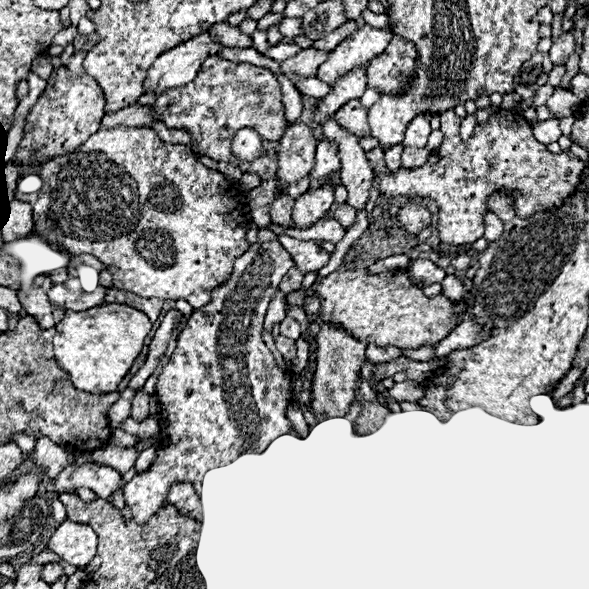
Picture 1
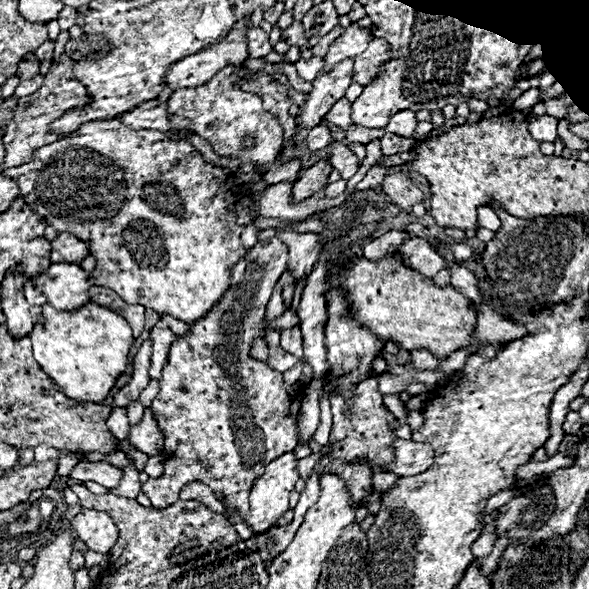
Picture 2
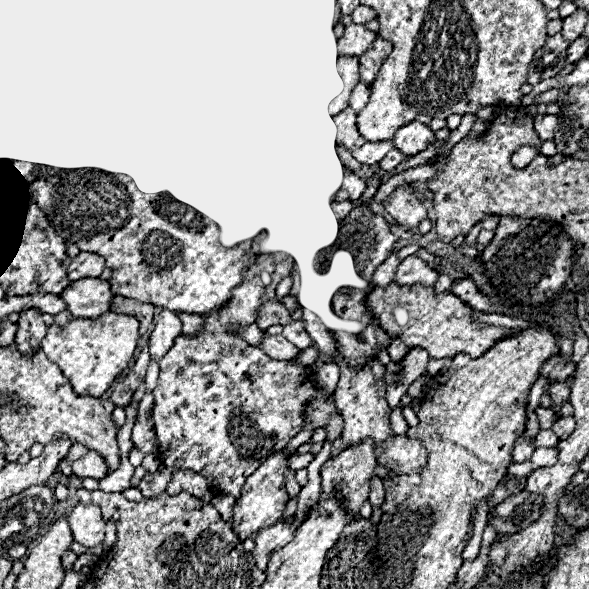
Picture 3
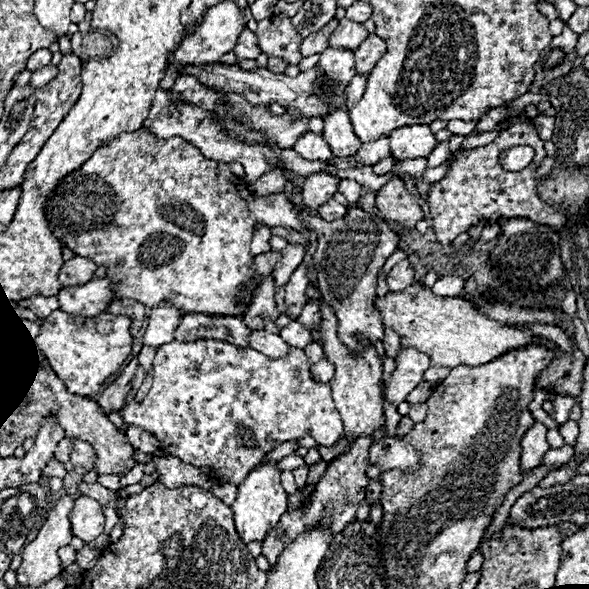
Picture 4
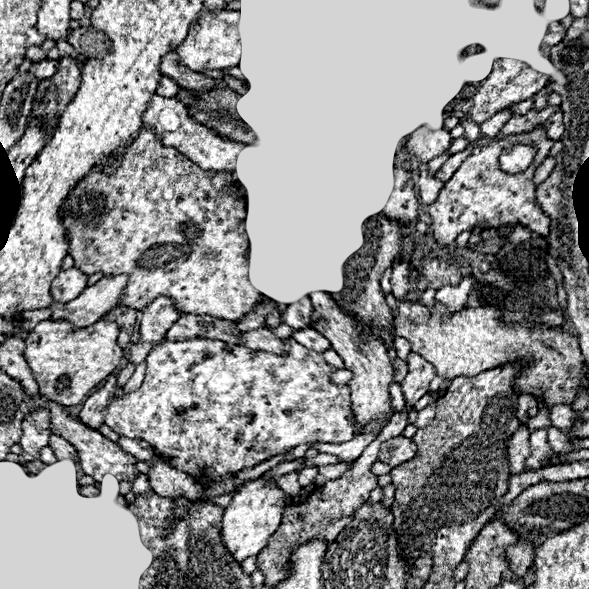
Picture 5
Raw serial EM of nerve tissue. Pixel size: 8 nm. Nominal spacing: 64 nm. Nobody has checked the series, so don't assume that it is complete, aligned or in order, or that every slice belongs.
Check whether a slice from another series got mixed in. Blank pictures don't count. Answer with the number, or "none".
none

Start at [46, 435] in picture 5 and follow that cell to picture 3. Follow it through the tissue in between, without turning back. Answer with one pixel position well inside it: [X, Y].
[13, 479]

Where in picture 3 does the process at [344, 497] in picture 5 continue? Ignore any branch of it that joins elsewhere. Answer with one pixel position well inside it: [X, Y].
[354, 470]

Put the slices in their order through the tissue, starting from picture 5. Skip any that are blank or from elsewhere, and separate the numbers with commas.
5, 4, 3, 2, 1

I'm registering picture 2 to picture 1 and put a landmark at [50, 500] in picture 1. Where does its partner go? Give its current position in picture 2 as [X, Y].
[65, 490]

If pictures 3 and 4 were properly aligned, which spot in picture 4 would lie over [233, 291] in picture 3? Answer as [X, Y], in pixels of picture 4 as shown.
[229, 289]

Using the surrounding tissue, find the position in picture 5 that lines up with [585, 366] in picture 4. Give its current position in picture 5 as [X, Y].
[575, 369]

